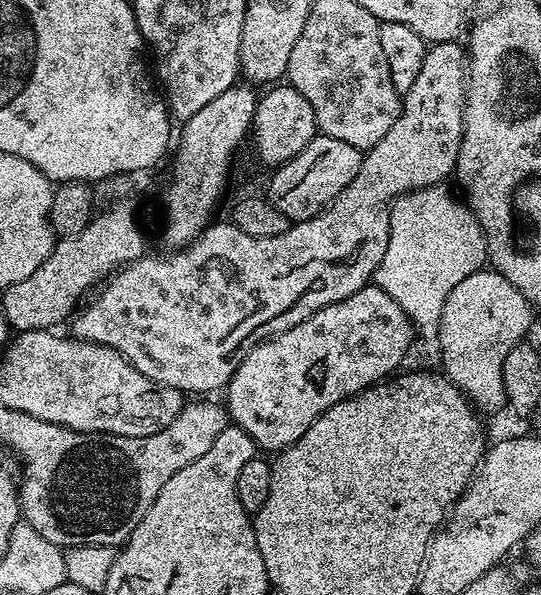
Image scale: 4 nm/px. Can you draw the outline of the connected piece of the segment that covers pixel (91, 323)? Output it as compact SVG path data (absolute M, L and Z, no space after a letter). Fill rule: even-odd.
M440 41L427 48L424 64L420 67L420 75L416 75L416 83L412 83L412 87L402 97L402 114L398 116L396 123L392 123L392 131L388 131L388 135L384 135L384 139L380 139L380 143L365 150L360 163L360 171L356 171L356 179L352 179L352 183L348 183L348 187L344 187L344 191L340 191L340 195L336 195L333 203L321 209L315 217L307 221L295 221L288 231L284 231L280 235L272 235L268 239L256 239L252 235L244 235L244 231L240 231L240 227L236 227L232 223L226 223L226 225L211 223L206 226L203 233L198 234L195 241L171 252L169 254L171 257L149 257L149 255L136 257L130 264L123 265L97 290L97 293L99 292L98 301L87 300L75 312L72 318L73 336L80 341L91 341L97 345L115 349L117 353L124 355L124 359L128 359L128 363L132 363L132 367L136 367L136 371L148 375L148 379L166 385L170 389L179 389L183 395L214 395L217 389L218 392L225 390L236 367L240 367L240 363L246 358L248 351L252 351L267 337L288 331L292 327L296 327L296 323L304 323L304 319L316 315L316 311L320 311L340 299L348 299L348 295L371 284L374 280L374 272L380 267L380 259L384 259L384 251L388 251L391 205L406 193L443 184L447 180L446 176L449 173L451 176L458 168L458 152L464 131L464 107L466 106L468 80L468 53L463 46L462 49L460 46L458 41Z

